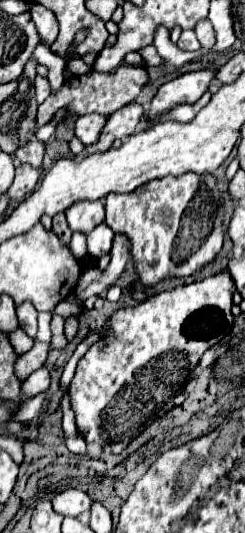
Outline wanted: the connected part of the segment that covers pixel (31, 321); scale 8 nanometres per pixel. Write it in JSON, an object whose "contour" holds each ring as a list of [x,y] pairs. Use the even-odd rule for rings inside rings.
{"contour":[[[29,301],[25,305],[17,307],[17,319],[19,319],[21,329],[29,337],[35,337],[35,333],[37,333],[37,309],[33,309],[33,305],[29,305]]]}

